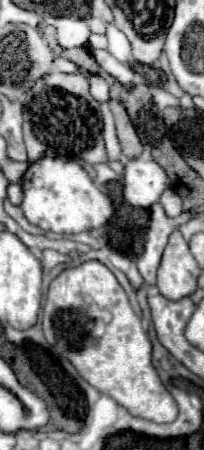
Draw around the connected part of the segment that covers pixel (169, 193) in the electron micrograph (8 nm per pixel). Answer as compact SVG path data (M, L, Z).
M167 189L161 195L161 205L165 207L165 211L167 211L169 217L175 217L175 215L179 215L179 211L183 211L181 209L181 197L173 189Z

